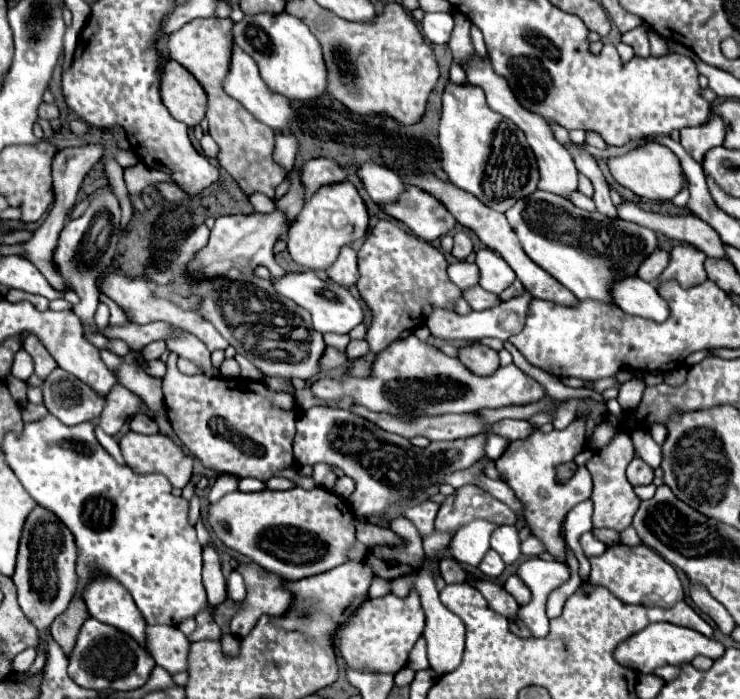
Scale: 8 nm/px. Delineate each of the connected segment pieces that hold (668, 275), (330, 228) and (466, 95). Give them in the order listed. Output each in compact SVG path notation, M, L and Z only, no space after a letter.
M678 244L670 252L670 264L656 280L658 284L664 284L668 280L676 280L682 288L692 288L696 284L702 284L708 280L704 270L706 254L696 250L690 244Z
M352 182L320 188L310 200L306 200L302 212L296 216L288 230L288 252L292 260L306 270L326 270L334 264L342 246L362 238L368 230L368 210Z
M448 82L442 104L438 136L442 168L454 186L474 194L480 202L496 212L506 212L512 208L512 204L530 196L538 188L538 166L532 148L526 144L524 132L520 132L512 120L500 116L488 106L482 88L468 82Z

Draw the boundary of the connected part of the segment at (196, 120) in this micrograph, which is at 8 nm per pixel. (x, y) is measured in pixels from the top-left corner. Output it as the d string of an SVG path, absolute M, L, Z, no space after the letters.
M170 60L162 76L162 102L170 114L188 124L190 128L198 126L206 114L206 92L200 82L178 62Z

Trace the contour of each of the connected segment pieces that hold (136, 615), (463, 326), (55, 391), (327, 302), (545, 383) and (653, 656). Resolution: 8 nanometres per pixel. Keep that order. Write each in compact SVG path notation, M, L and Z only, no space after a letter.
M110 578L94 580L84 590L84 602L92 618L134 636L134 640L146 648L146 620L124 586Z
M524 292L512 300L502 302L496 308L488 308L482 312L470 312L468 316L460 316L456 312L448 312L448 310L436 310L430 314L430 320L426 320L432 336L442 338L442 340L482 340L486 336L490 338L498 338L498 340L508 340L512 334L520 332L524 328L524 320L526 320L526 310L530 304L532 296L530 292Z
M56 368L42 384L44 406L60 422L74 426L80 422L94 422L104 410L104 398L98 392L92 392L88 384Z
M286 272L280 278L272 278L272 284L276 286L276 292L282 296L294 300L298 306L308 310L314 320L314 328L318 332L336 332L336 334L348 334L356 324L364 320L360 302L340 284L336 282L324 282L314 272Z
M509 341L504 342L504 348L510 352L513 357L513 363L520 368L524 373L534 378L545 389L547 396L557 400L568 399L582 399L582 398L596 398L602 400L602 396L593 390L586 388L571 388L562 383L559 378L548 374L540 368L537 368L530 363L520 354L517 348Z
M658 622L658 624L646 626L636 636L630 636L628 640L624 640L614 651L614 658L620 664L624 664L624 666L628 666L632 670L638 670L642 674L650 674L656 668L666 666L666 664L672 664L672 666L688 664L700 654L716 660L716 658L720 658L724 654L724 646L718 640L708 638L708 636L696 632L696 630L682 628L682 626L676 626L676 624L668 624L668 622Z

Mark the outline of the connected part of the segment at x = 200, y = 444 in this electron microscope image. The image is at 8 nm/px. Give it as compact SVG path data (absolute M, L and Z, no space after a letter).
M170 352L166 362L167 370L162 378L165 408L168 408L168 420L174 428L174 434L182 440L182 444L194 454L206 468L218 474L232 474L238 478L258 478L268 480L274 476L282 476L292 480L297 486L306 490L316 487L312 477L296 476L296 464L292 458L292 440L296 434L296 416L298 404L294 390L266 390L266 392L244 392L238 388L230 388L228 380L222 378L206 378L203 374L187 376L177 368L178 355Z

